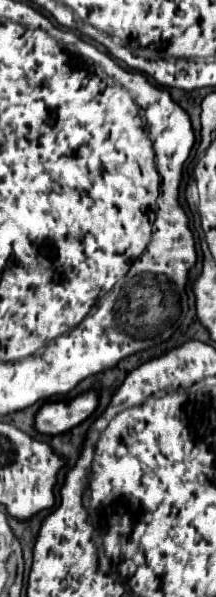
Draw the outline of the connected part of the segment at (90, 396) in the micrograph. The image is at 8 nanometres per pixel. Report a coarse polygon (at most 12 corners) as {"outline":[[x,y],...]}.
{"outline":[[89,390],[73,400],[47,402],[35,416],[41,434],[63,434],[99,404]]}

